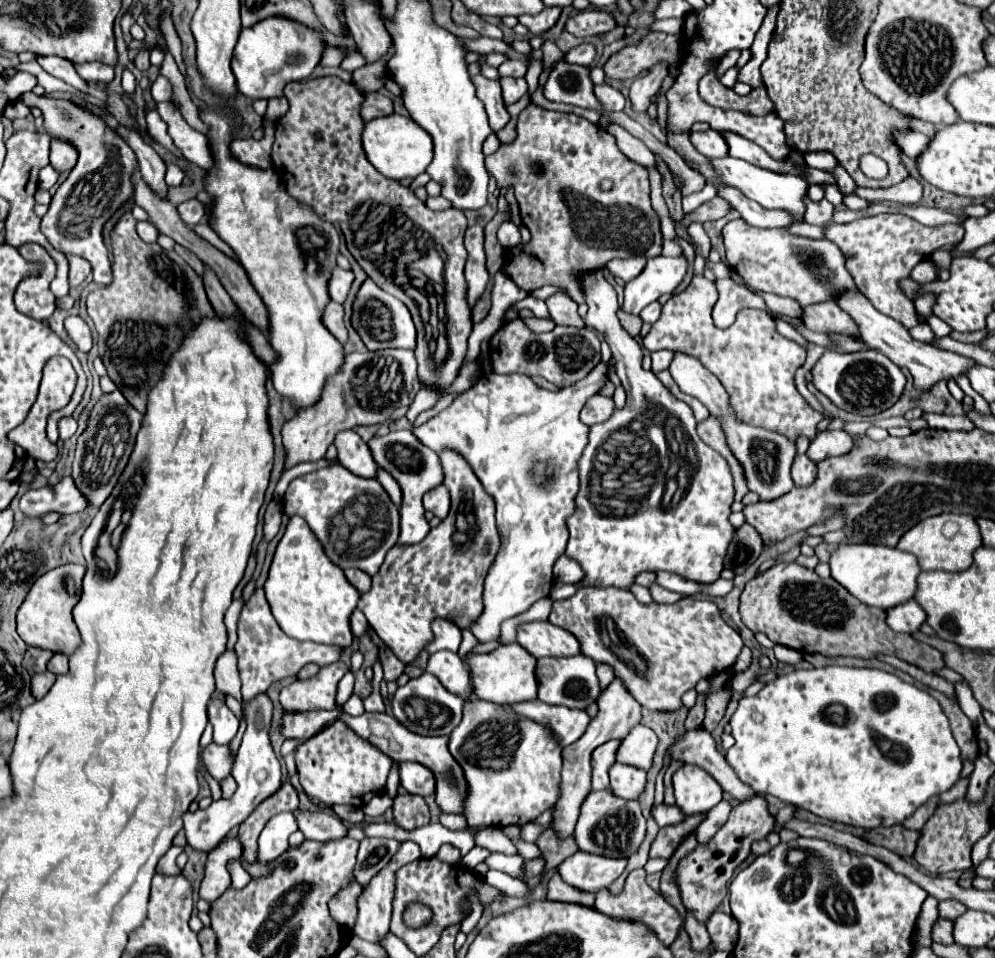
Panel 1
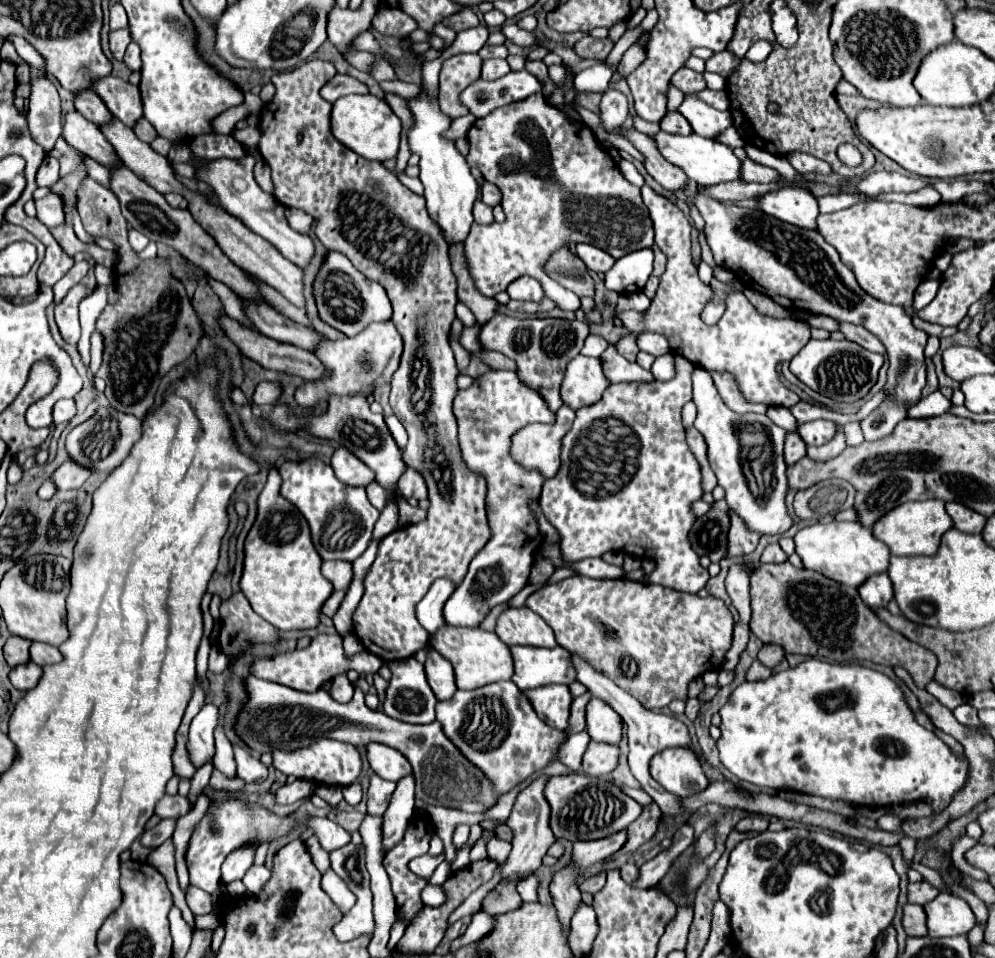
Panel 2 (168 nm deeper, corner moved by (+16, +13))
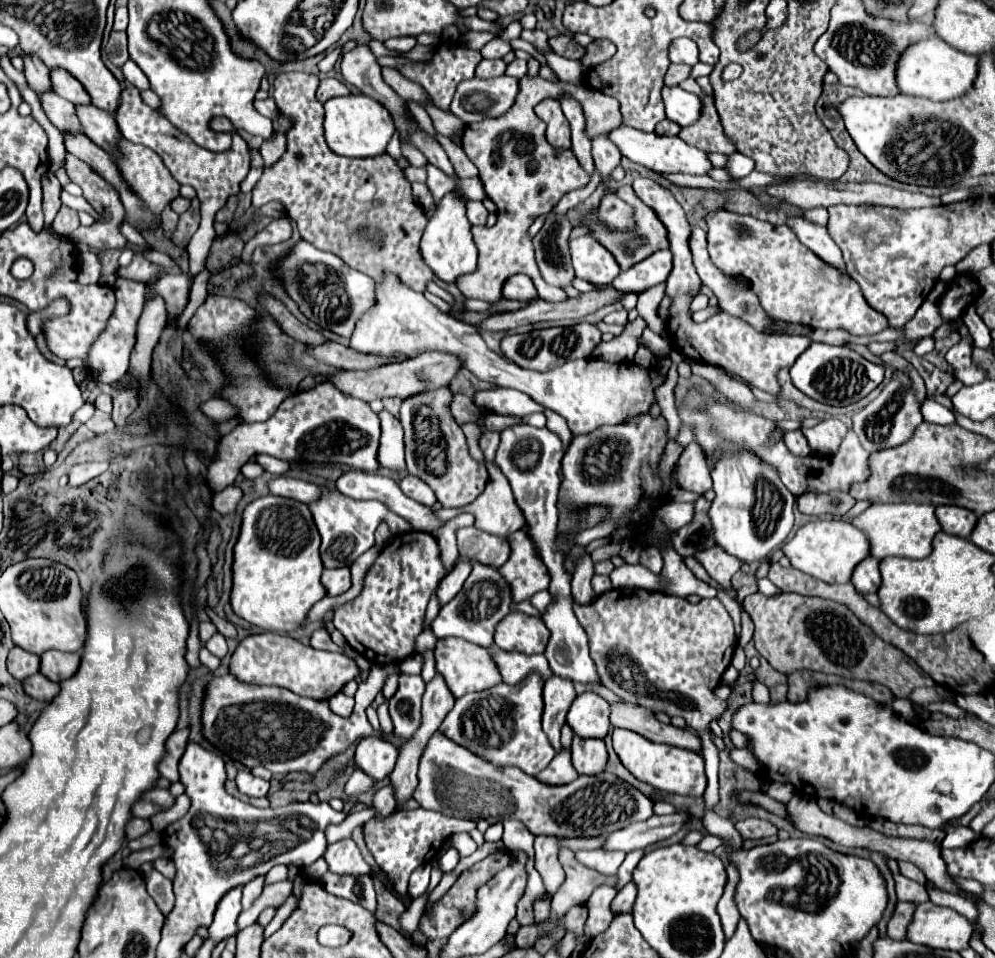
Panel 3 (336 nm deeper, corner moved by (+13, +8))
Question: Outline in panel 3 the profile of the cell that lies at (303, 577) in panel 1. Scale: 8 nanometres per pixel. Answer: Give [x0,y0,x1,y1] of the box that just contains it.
[233,495,327,631]

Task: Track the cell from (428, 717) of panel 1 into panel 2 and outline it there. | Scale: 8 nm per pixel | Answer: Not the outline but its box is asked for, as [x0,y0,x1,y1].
[384,658,436,724]

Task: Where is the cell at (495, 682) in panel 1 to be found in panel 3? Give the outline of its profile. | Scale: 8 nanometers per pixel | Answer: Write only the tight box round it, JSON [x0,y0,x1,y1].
[435,637,503,699]

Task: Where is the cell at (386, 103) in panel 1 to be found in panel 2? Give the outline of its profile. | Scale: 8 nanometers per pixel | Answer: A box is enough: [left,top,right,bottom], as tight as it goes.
[320,74,368,102]

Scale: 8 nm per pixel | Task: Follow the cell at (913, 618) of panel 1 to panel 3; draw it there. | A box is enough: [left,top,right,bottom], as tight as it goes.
[851,557,881,595]

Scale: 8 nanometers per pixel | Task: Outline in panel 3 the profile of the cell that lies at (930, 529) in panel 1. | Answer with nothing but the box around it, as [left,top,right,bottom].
[853,503,941,561]

